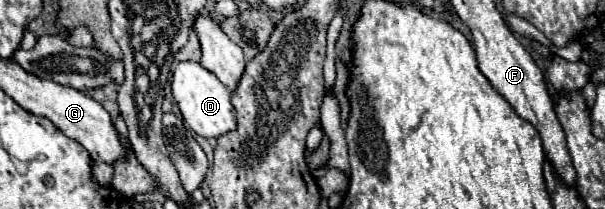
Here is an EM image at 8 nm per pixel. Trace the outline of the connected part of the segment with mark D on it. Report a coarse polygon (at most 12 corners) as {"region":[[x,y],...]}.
{"region":[[199,62],[171,82],[185,124],[203,138],[235,128],[231,92]]}

